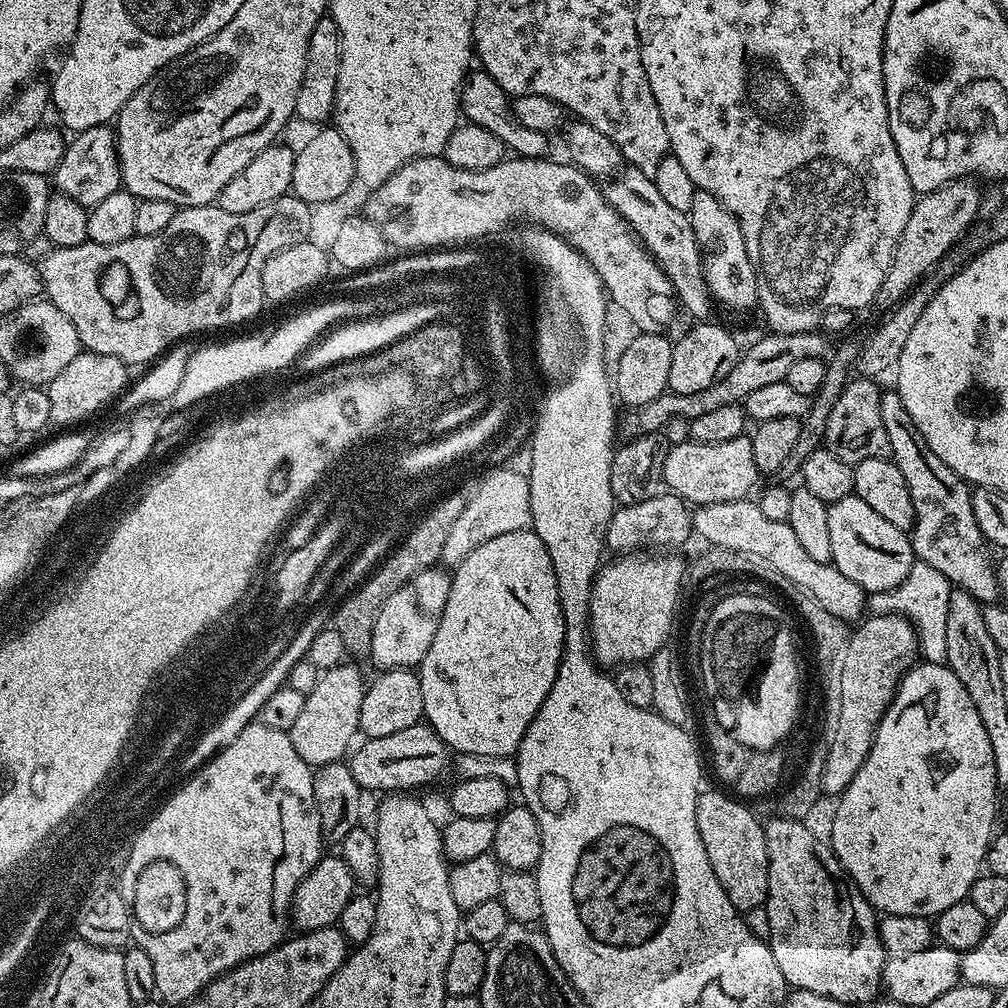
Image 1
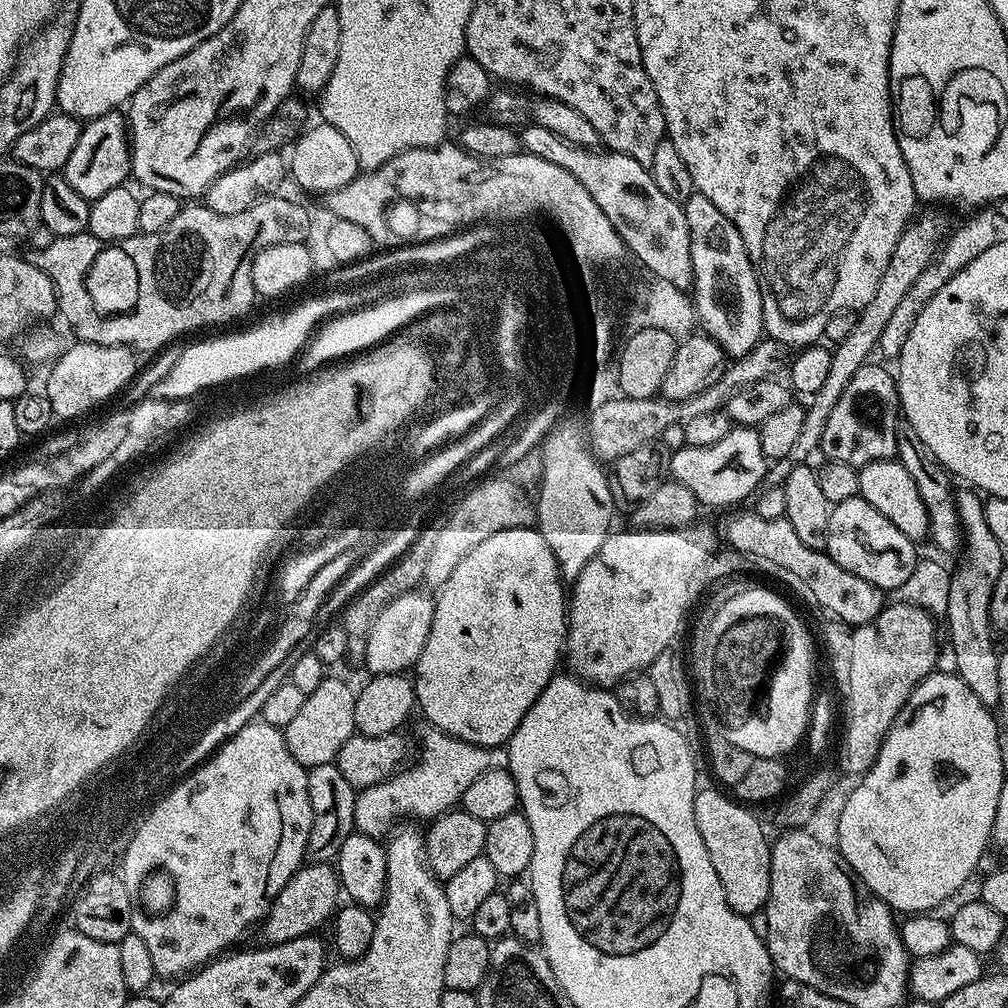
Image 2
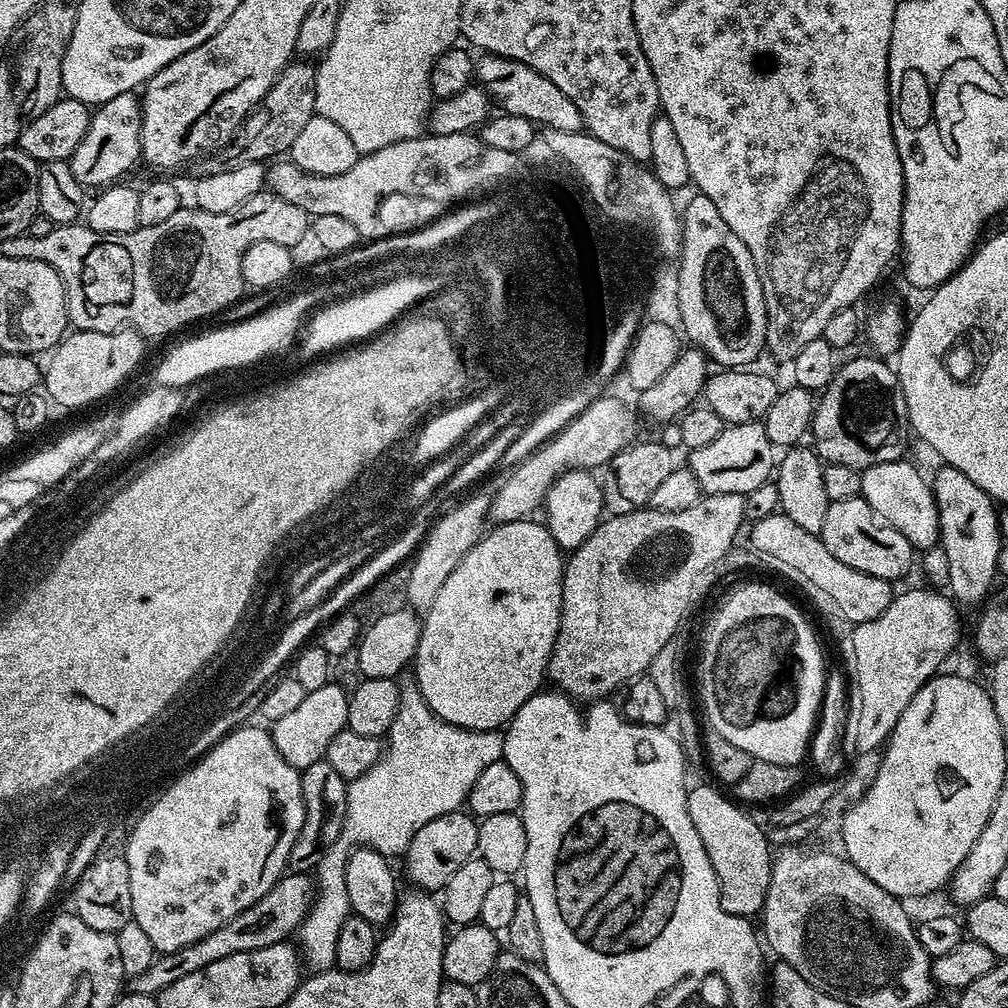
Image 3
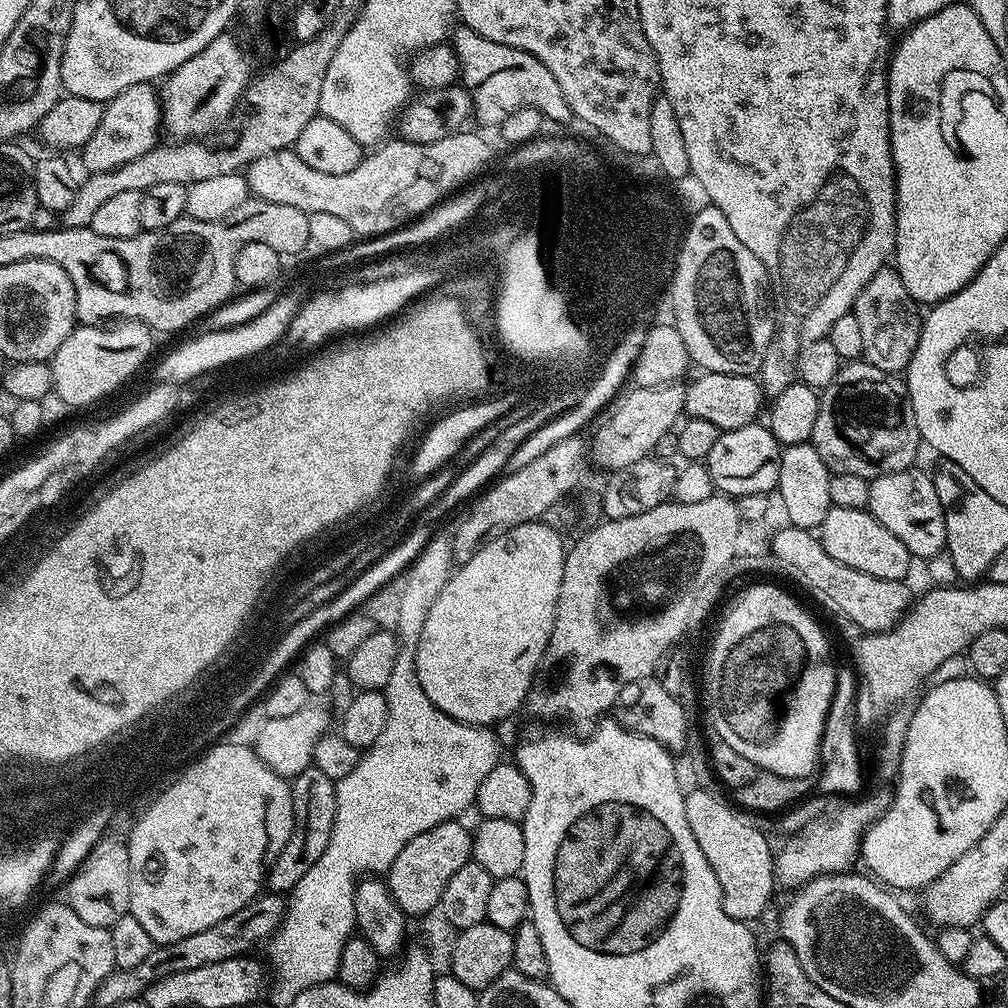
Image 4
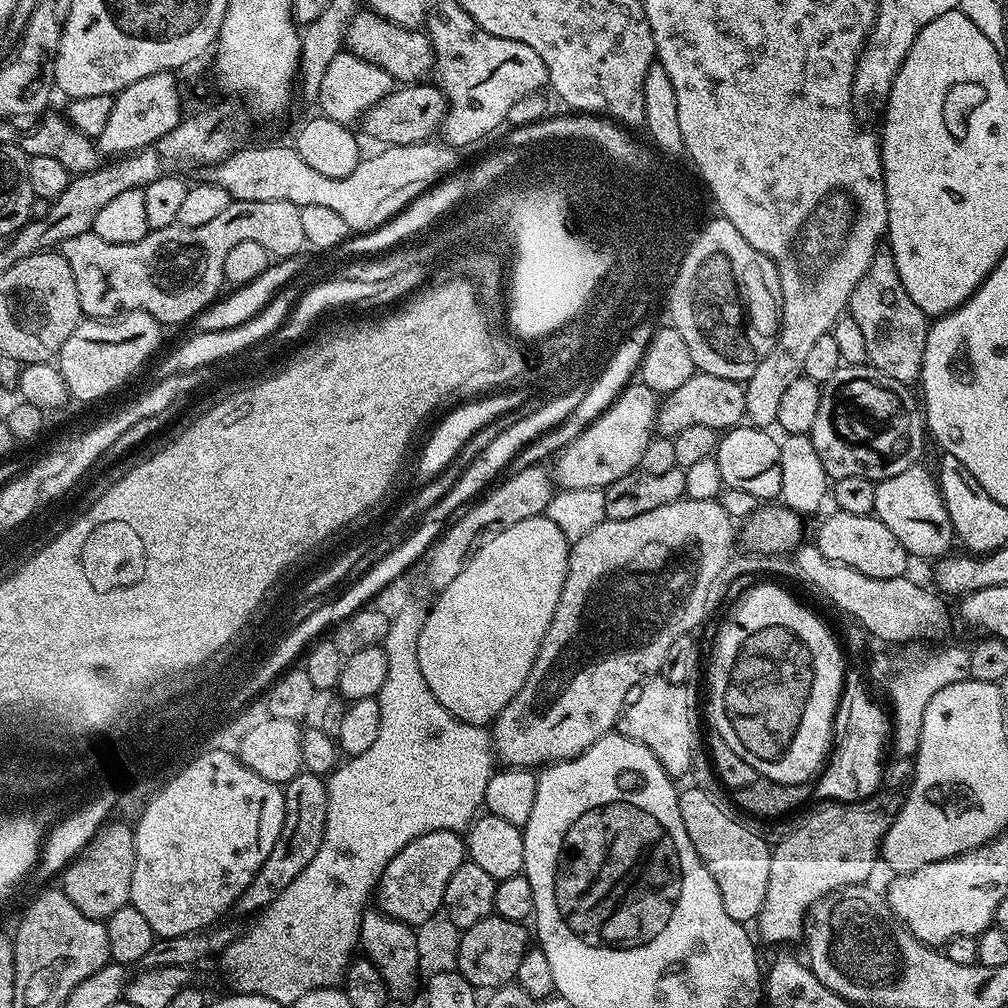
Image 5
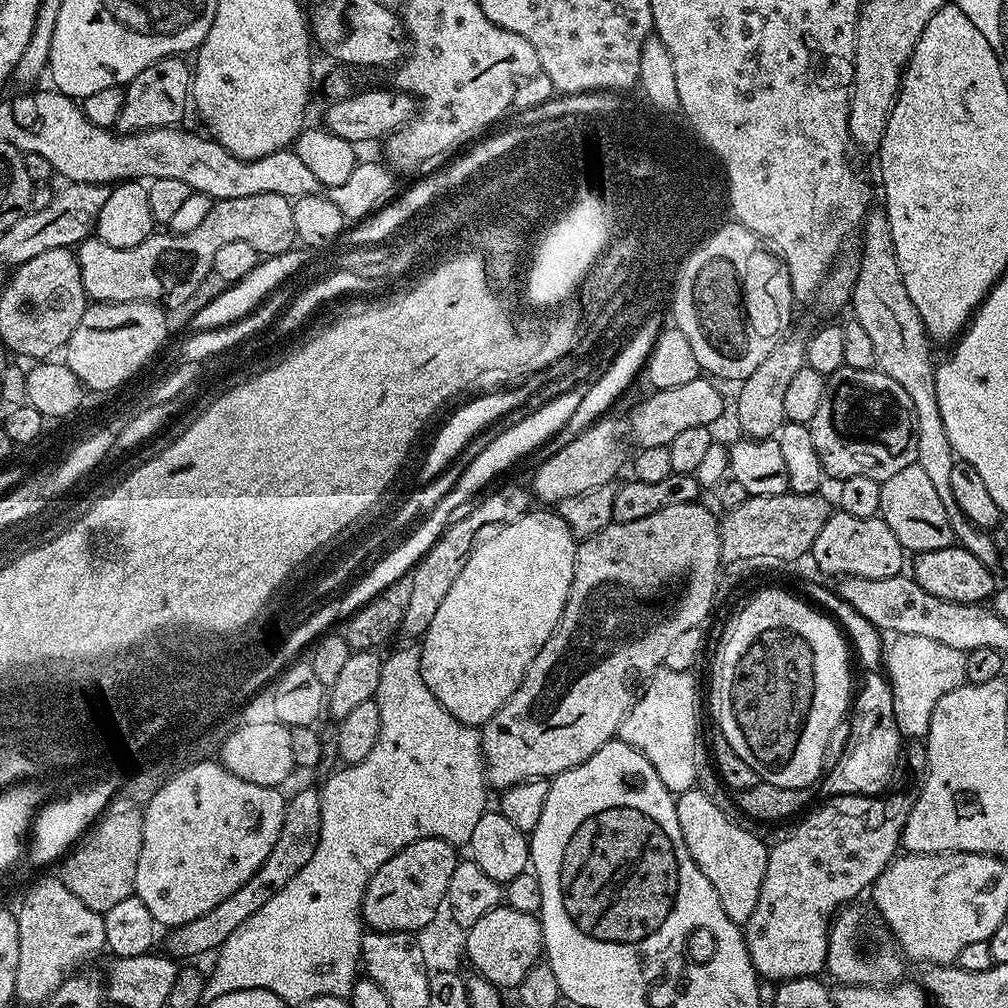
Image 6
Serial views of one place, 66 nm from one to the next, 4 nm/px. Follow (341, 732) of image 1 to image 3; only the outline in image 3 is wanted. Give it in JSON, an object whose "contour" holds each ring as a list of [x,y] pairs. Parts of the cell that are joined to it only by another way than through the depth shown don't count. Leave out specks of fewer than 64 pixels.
{"contour":[[[329,682],[318,690],[305,692],[298,710],[275,720],[270,731],[278,754],[282,754],[284,761],[298,770],[303,770],[314,766],[314,762],[325,759],[334,734],[347,729],[348,698],[349,693],[344,692],[337,683]]]}

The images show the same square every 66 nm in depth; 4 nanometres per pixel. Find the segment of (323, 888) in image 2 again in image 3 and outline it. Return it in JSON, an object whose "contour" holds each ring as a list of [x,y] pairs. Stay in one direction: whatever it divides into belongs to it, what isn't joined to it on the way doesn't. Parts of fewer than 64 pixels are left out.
{"contour":[[[289,871],[281,876],[280,881],[266,895],[258,898],[258,902],[254,902],[254,906],[250,906],[242,914],[230,918],[230,922],[226,922],[218,930],[214,930],[214,934],[210,934],[182,950],[157,955],[150,970],[131,977],[131,991],[156,996],[163,988],[170,986],[170,982],[183,978],[185,974],[194,974],[194,970],[202,970],[202,966],[210,966],[210,962],[218,962],[218,958],[230,958],[230,954],[242,954],[250,950],[262,950],[262,946],[285,943],[299,933],[300,923],[307,918],[313,899],[313,877],[302,872]]]}

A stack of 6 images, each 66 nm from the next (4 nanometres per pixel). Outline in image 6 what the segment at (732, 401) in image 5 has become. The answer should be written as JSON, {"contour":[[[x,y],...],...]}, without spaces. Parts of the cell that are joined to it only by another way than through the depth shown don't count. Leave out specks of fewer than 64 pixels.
{"contour":[[[701,378],[682,386],[670,386],[649,391],[649,396],[633,410],[626,420],[626,428],[632,431],[637,449],[646,446],[662,446],[672,441],[681,430],[689,426],[712,426],[724,412],[724,396],[715,388],[711,379]]]}

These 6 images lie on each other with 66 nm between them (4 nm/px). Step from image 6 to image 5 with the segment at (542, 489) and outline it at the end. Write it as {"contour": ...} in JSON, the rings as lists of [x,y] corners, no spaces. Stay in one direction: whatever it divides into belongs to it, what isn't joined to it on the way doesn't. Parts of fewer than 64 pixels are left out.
{"contour":[[[642,382],[629,383],[612,405],[605,408],[589,428],[582,430],[582,434],[578,434],[578,438],[574,438],[574,442],[567,444],[555,457],[555,483],[561,489],[605,489],[618,482],[618,478],[637,471],[642,453],[646,446],[650,446],[657,431],[656,413],[660,410],[660,402],[661,397]]]}

